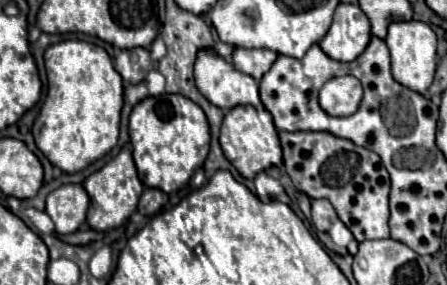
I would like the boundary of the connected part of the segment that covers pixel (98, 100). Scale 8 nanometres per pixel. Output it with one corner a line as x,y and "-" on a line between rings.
64,40
44,52
48,94
32,126
38,150
64,172
80,172
108,154
118,142
124,82
114,70
108,52
82,40

